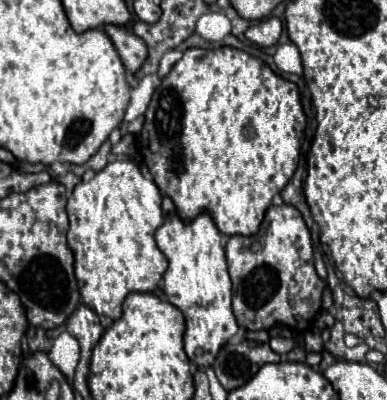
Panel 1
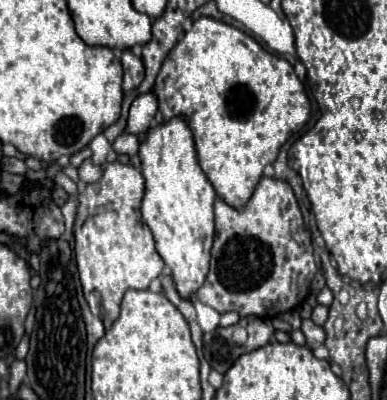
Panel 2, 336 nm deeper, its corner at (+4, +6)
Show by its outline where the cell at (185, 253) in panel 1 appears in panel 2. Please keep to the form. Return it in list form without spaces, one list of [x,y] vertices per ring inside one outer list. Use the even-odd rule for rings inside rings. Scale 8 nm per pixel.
[[[172,118],[168,124],[160,124],[148,132],[146,142],[140,144],[140,162],[142,174],[146,180],[146,192],[142,198],[142,220],[154,234],[156,250],[162,256],[164,264],[172,270],[172,280],[180,298],[190,300],[206,282],[208,264],[210,264],[210,250],[214,242],[214,200],[216,192],[208,182],[206,174],[198,166],[196,148],[192,140],[192,132],[182,118]]]

